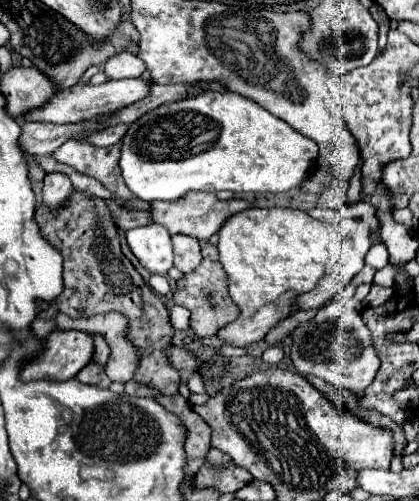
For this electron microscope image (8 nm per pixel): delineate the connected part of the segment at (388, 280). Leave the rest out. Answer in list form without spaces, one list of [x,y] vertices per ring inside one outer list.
[[[386,265],[384,269],[376,271],[376,275],[374,275],[374,285],[380,285],[380,287],[392,287],[392,285],[394,285],[394,275],[396,275],[396,267]]]

